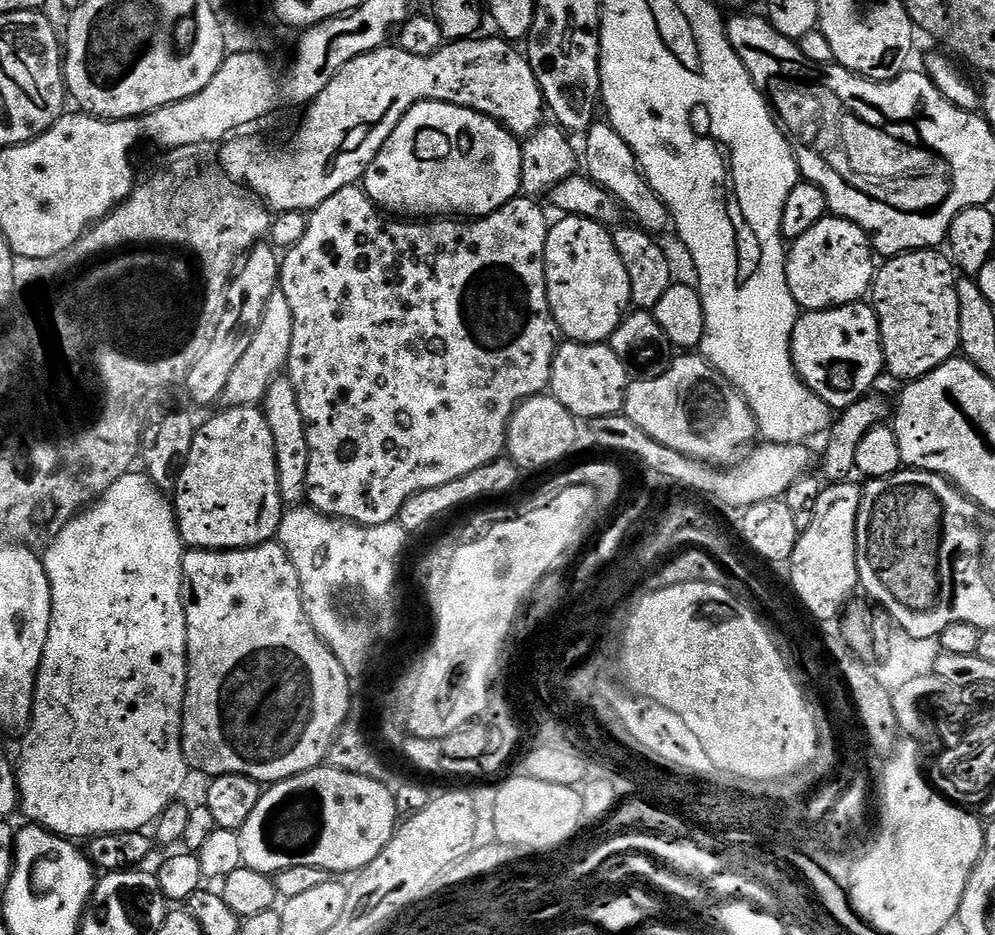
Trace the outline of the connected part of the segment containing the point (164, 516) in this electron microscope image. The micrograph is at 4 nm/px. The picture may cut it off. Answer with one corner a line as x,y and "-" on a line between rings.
132,470
125,471
122,478
114,480
113,484
109,486
102,493
102,495
91,506
85,507
83,511
72,517
71,520
65,524
61,532
55,533
47,541
46,547
48,549
42,552
42,559
44,562
44,569
48,575
50,582
50,590
52,591
52,617
50,618
50,630
46,638
46,646
42,654
42,662
40,663
40,670
36,673
36,693
32,699
32,721
28,723
26,731
23,733
24,745
20,748
20,764
18,760
18,767
15,769
16,773
16,787
18,789
18,808
22,813
24,811
25,821
31,822
33,825
41,828
46,828
48,831
53,832
55,836
65,837
73,842
83,841
85,838
94,836
101,836
103,832
139,832
155,825
159,816
167,810
169,804
177,803
180,791
184,788
184,783
188,780
188,772
190,773
190,765
184,759
184,692
188,688
188,627
186,626
186,614
184,613
184,575
182,574
182,562
184,561
184,554
186,545
180,539
180,529
176,526
176,514
174,511
174,504
171,499
168,500
164,497
165,493
157,487
157,484
152,481
147,474
143,471
132,472

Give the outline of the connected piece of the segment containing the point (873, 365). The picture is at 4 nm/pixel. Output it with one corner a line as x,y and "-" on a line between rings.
857,302
854,304
843,304
840,308
823,308
821,312
809,312
805,311
803,315
799,317
792,331
792,361
796,363
796,372
799,374
801,380
807,384
814,394
818,394
818,398
822,398
828,405
834,410
843,410
851,406
852,403
858,402
864,396
869,395
873,391
872,388
876,384
876,379
879,378
880,372
885,371
884,366
884,351
882,350
882,342
880,341
880,327
878,326
878,318
876,312
872,308
871,303

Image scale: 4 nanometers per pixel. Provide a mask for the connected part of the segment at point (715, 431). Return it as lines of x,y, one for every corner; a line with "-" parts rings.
699,354
677,355
658,378
633,379
628,385
623,415
628,416
634,426
642,426
642,430
646,430
650,438
662,442
662,446
670,446
670,450
703,460
709,466
728,466
741,459
742,453
758,436
756,419
744,395

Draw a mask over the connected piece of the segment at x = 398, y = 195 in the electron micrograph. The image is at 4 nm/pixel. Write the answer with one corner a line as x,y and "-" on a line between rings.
424,100
402,118
364,172
362,187
376,207
408,218
479,218
494,214
521,195
521,141
499,122
457,104

